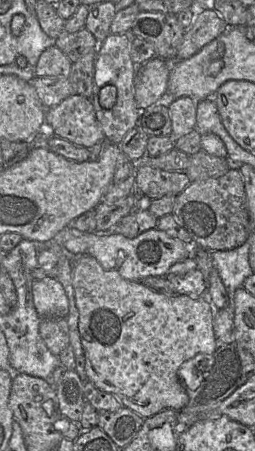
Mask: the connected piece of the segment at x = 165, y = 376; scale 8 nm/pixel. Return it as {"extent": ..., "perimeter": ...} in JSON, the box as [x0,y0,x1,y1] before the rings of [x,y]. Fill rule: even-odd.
{"extent":[72,255,217,419],"perimeter":[[[74,255],[72,257],[72,284],[75,293],[75,302],[79,312],[79,333],[85,356],[85,378],[97,388],[116,396],[124,407],[136,412],[144,419],[151,417],[165,409],[181,410],[189,401],[189,396],[178,376],[180,366],[187,360],[194,358],[197,354],[213,354],[217,349],[217,341],[213,332],[213,320],[215,307],[206,297],[191,297],[184,294],[168,296],[159,293],[141,281],[129,281],[123,278],[115,270],[106,270],[91,255]]]}

